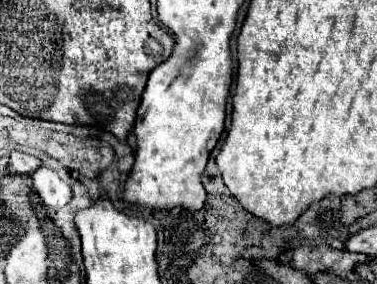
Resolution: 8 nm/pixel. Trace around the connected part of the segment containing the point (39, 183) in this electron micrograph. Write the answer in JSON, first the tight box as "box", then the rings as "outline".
{"box":[33,167,71,209],"outline":[[[39,167],[33,175],[33,187],[47,207],[59,209],[71,201],[71,187],[51,167]]]}

